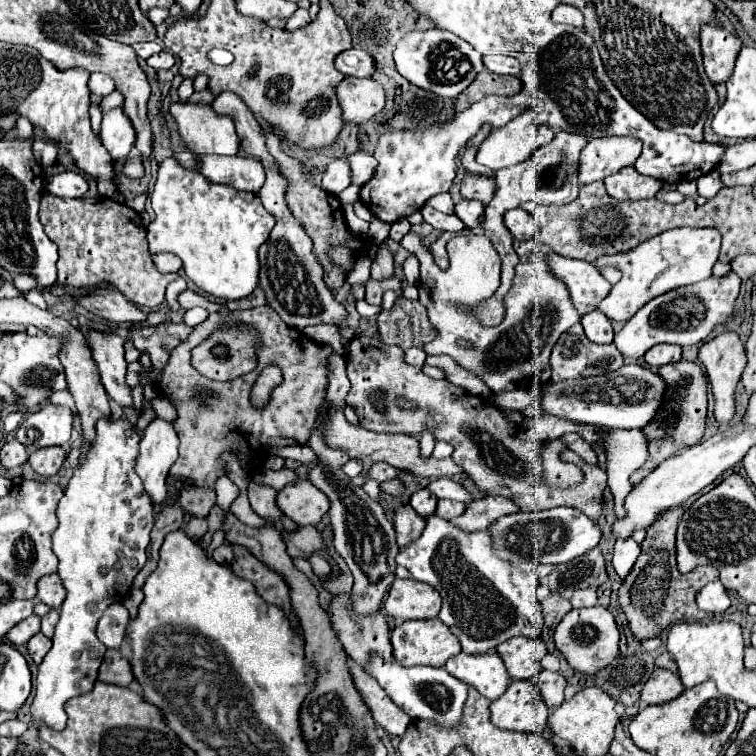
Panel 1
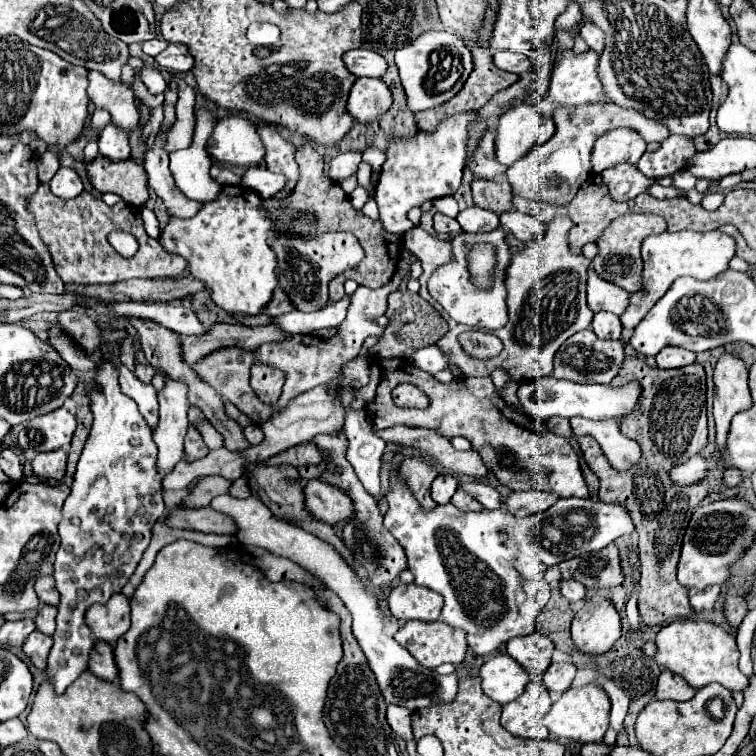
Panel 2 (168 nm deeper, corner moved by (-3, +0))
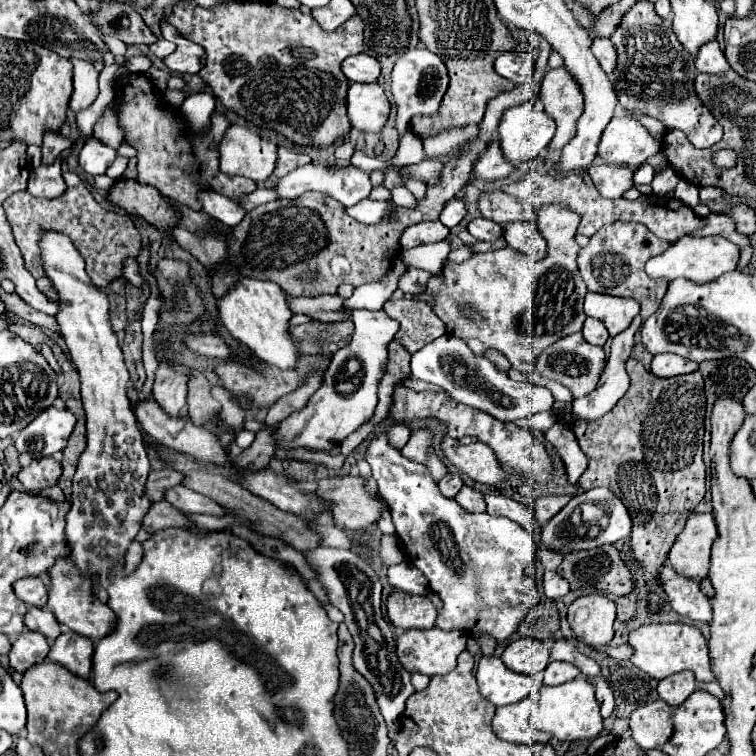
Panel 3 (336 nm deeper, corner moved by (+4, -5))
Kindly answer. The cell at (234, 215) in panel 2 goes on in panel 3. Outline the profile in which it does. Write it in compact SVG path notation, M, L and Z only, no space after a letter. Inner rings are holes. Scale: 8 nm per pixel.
M239 280L237 288L223 296L219 302L219 316L225 328L263 362L277 366L281 370L293 370L299 362L299 350L289 334L289 320L293 316L285 294L277 284L267 280Z

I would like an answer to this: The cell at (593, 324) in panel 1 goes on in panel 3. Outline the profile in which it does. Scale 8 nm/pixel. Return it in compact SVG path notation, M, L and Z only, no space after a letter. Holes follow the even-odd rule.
M587 318L581 332L583 332L583 336L585 336L585 340L589 344L597 344L597 346L603 346L607 342L607 338L609 338L607 328L599 320L595 320L595 318Z

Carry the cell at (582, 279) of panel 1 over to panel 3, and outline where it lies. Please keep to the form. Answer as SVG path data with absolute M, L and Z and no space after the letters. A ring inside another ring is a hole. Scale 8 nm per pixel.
M589 292L585 296L585 314L601 320L613 338L631 326L631 320L639 314L639 304L637 300L629 298L601 296Z

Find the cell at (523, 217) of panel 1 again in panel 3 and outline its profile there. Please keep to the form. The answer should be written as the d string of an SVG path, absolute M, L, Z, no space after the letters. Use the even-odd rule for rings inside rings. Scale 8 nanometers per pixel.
M513 222L505 224L505 240L517 252L529 256L531 260L543 260L547 256L547 242L539 234L535 224L529 222Z

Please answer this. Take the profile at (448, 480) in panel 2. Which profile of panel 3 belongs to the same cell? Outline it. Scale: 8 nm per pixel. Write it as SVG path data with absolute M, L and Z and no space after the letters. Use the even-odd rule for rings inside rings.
M449 472L443 480L439 480L441 494L443 494L443 496L447 496L447 498L453 498L453 496L461 490L461 486L463 486L461 476L459 476L459 474L453 474L453 472Z

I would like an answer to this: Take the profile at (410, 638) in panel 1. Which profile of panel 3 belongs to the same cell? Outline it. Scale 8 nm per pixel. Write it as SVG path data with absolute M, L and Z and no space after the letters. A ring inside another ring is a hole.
M431 628L431 630L409 630L397 638L397 656L407 672L419 672L427 676L435 674L447 674L455 668L457 656L461 650L467 648L467 632L463 630L441 630L441 628Z

